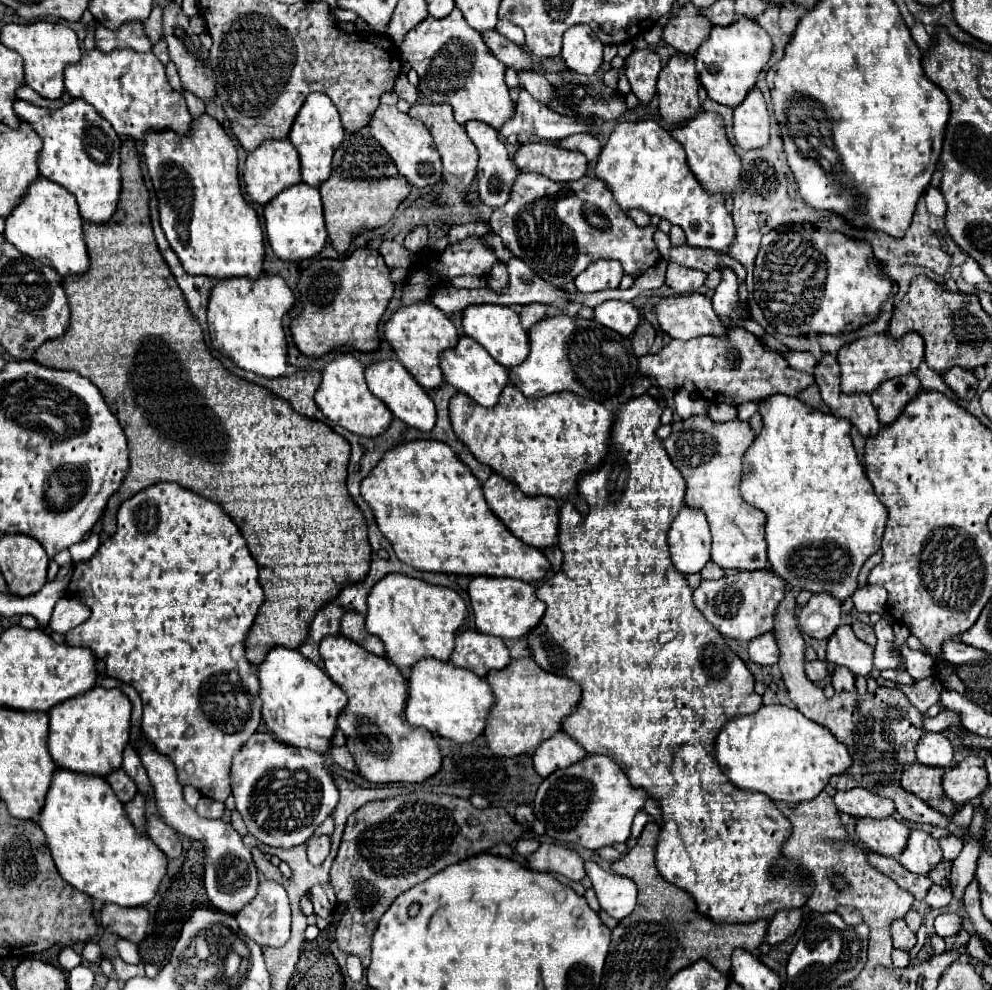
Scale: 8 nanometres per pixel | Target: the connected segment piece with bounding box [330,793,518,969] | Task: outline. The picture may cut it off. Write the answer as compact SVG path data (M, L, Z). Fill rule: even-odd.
M408 793L366 803L354 811L348 817L340 851L330 869L330 885L336 891L336 899L348 905L336 927L338 949L346 955L360 957L362 967L366 969L376 923L400 893L464 857L486 853L494 841L512 843L518 839L518 835L512 835L516 829L516 821L504 807L478 811L468 799L454 795Z

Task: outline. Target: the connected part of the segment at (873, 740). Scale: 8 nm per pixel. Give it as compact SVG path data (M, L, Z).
M788 587L788 595L784 597L784 603L780 603L780 623L776 625L776 639L780 641L780 671L782 679L788 691L788 697L794 701L794 705L800 709L802 715L808 719L828 727L838 741L842 741L852 757L852 765L842 775L832 775L830 785L834 789L852 789L852 787L866 787L874 791L876 795L890 797L896 803L898 813L904 819L916 821L916 823L930 823L948 827L950 833L964 837L966 831L952 825L950 817L940 815L932 807L928 807L920 797L908 793L900 785L900 771L902 765L914 763L916 755L916 743L922 737L922 713L908 701L904 691L900 687L878 687L874 693L858 695L852 693L836 693L836 699L826 699L824 691L814 685L808 675L804 673L804 637L802 631L796 625L794 619L794 607L796 607L796 593Z

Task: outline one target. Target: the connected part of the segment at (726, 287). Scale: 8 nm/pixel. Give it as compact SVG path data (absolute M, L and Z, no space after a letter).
M722 269L722 283L714 289L712 295L714 311L722 317L728 317L732 321L746 321L748 311L738 301L738 277L730 269Z

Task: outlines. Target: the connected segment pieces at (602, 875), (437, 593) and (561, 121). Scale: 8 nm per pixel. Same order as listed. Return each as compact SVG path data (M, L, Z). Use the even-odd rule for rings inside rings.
M586 861L584 867L602 909L618 921L628 917L636 907L636 883L628 877L620 877L612 871L604 871L594 861Z
M390 573L382 577L368 595L366 629L382 639L386 657L398 669L410 669L424 657L448 661L454 649L454 637L466 615L466 603L454 589Z
M520 91L518 103L516 103L516 115L512 123L502 127L500 133L502 137L530 133L546 141L556 141L556 139L564 139L574 133L582 133L584 129L586 127L580 121L576 121L574 117L560 115L552 111L550 107L544 107L542 103L532 99L528 91Z

